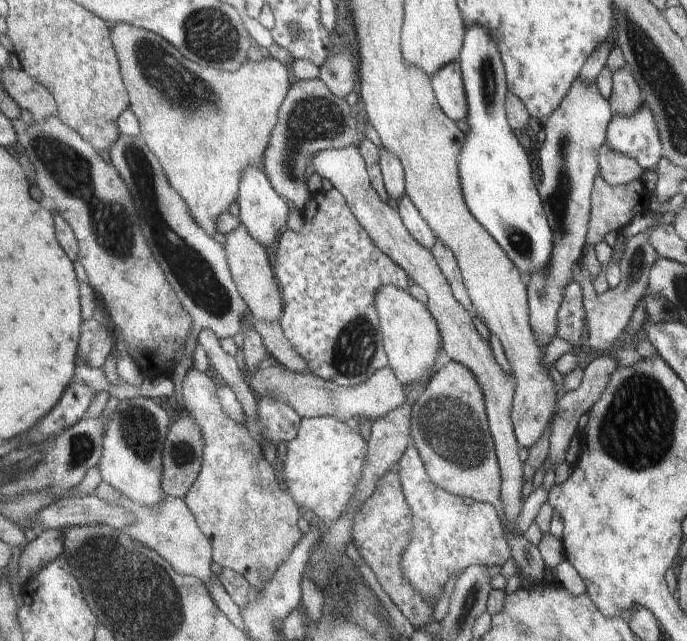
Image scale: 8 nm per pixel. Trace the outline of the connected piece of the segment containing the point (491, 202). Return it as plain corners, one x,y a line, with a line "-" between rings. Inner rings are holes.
482,24
467,28
465,48
459,62
463,67
470,104
470,116
467,118
470,132
460,158
462,184
470,210
525,276
546,272
554,258
554,230
534,180
532,158
516,138
509,122
506,104
511,92
509,77
500,46
488,28

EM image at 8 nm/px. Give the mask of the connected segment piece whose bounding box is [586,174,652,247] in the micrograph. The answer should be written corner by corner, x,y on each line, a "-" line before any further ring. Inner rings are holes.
600,174
594,178
591,193
591,212
586,236
586,244
596,246
604,241
606,234
624,229
636,215
650,213
651,194
645,184
639,179
624,186
612,187
606,184

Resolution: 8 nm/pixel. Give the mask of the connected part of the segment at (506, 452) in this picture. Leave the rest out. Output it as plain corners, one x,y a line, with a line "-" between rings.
359,147
346,149
329,149
317,152
316,158
310,162
313,164
315,172
332,182
335,189
344,194
354,210
354,214
366,226
366,230
373,238
376,245
387,255
397,261
404,268
415,283
426,288
430,296
429,308
438,320
442,334
444,334
444,351
446,359
458,361
470,368
478,377
478,382
485,392
487,411
495,442
499,461
501,462
503,475
504,506
506,506
506,529
518,535
516,530
516,520
520,518
522,510
526,505
524,501
524,484
526,474
524,472
525,463
520,458
521,442
518,439
513,420
516,388
518,380
513,372
508,374
500,362
496,360
496,354
492,350
490,340
486,339
478,331
473,315
457,300
454,290
450,286
446,274
442,271
432,251
418,242
414,234
406,227
405,220
401,213
388,202
386,202
377,189
373,186
373,181
369,172
369,166
360,152

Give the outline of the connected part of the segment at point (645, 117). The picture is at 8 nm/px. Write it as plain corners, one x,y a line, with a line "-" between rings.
644,104
638,108
638,112
634,116
613,116
606,132
605,144
610,146
610,150
618,150
622,154
628,154
638,162
643,171
656,168
662,158
662,144
656,122
654,122
652,112

